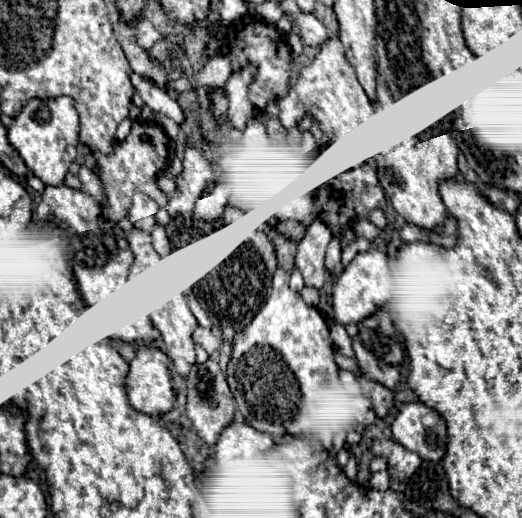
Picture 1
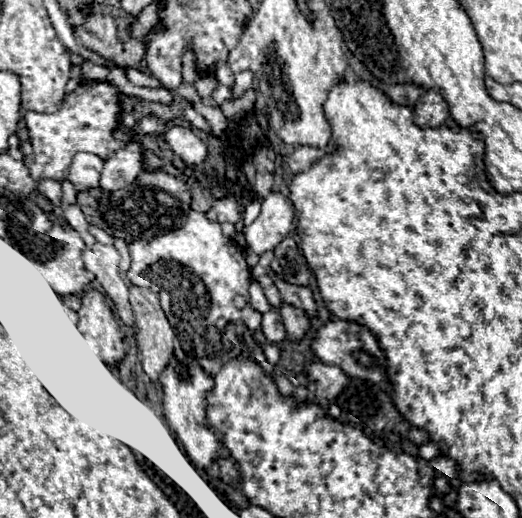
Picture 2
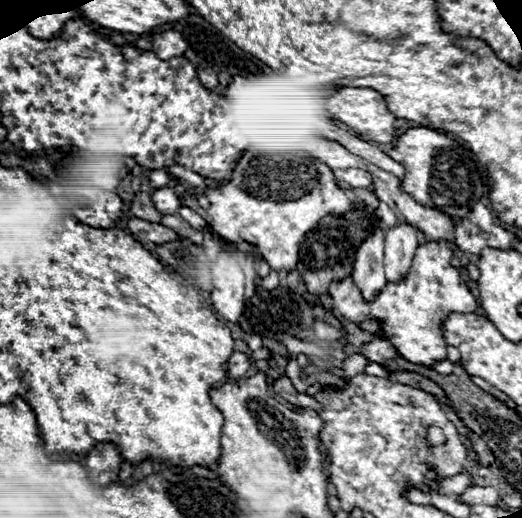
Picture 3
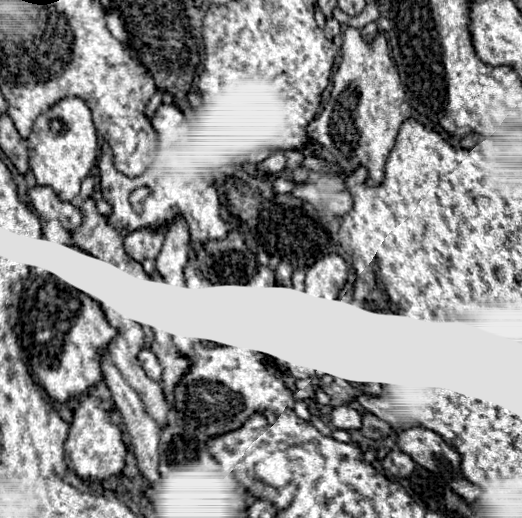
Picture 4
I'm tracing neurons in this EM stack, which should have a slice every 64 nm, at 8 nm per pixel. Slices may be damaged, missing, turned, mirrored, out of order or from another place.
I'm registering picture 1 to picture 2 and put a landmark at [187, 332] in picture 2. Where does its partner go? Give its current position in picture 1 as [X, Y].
[248, 394]

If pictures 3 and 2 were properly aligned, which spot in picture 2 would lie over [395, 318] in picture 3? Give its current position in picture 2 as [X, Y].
[110, 130]

